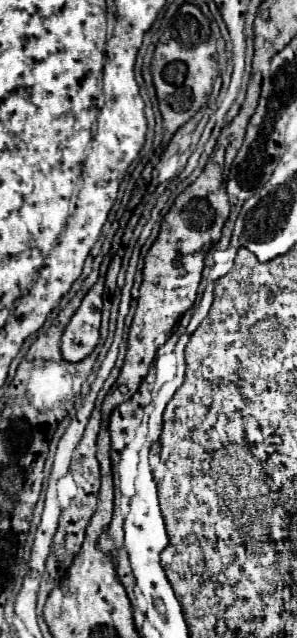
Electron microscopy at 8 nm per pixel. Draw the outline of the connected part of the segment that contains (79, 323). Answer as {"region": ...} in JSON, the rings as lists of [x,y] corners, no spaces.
{"region":[[[100,270],[99,278],[85,295],[81,307],[71,317],[61,337],[61,353],[65,361],[77,363],[85,359],[99,343],[99,321],[103,306],[103,293],[107,270]]]}

